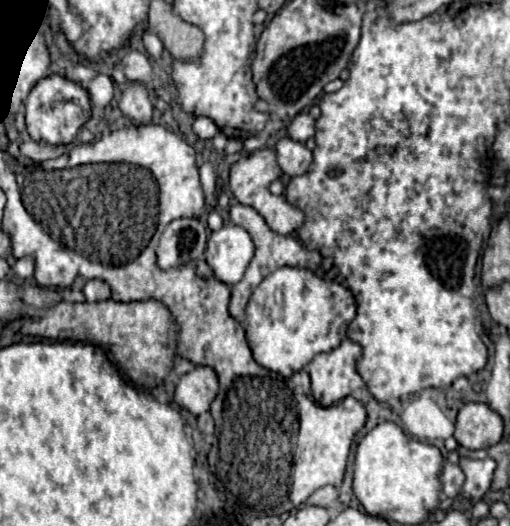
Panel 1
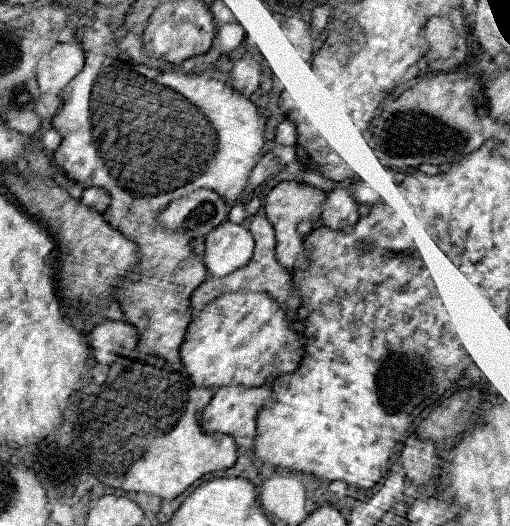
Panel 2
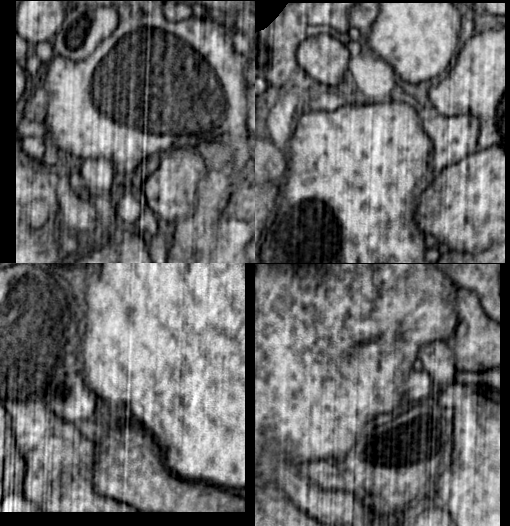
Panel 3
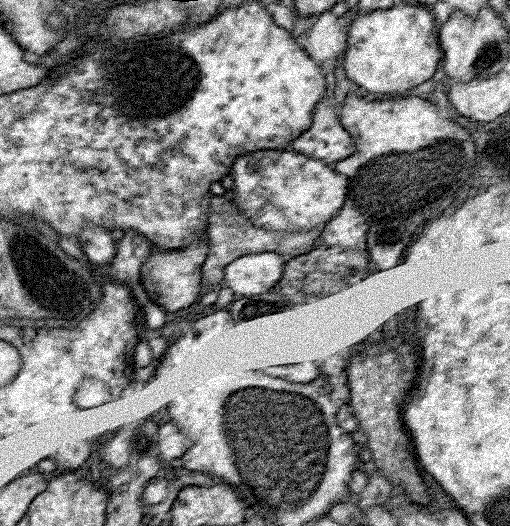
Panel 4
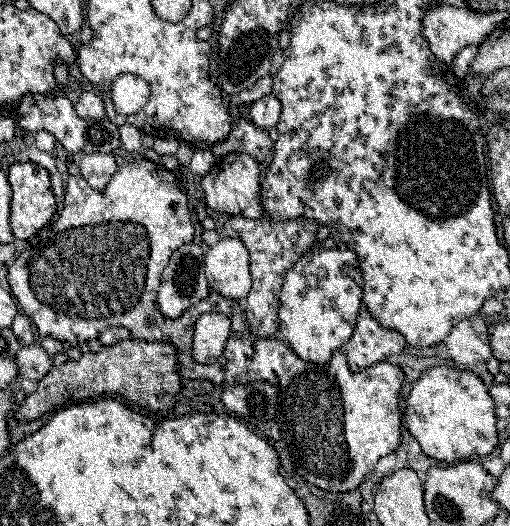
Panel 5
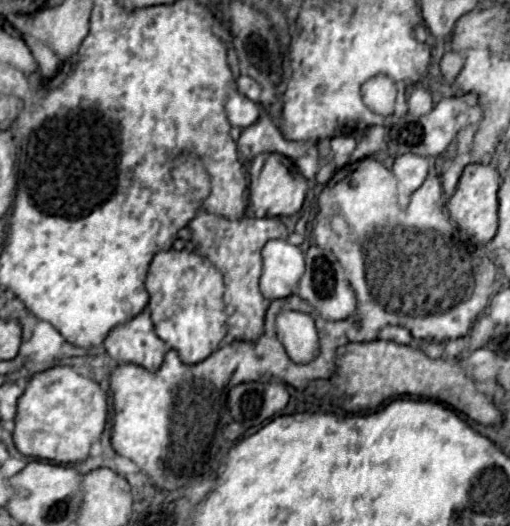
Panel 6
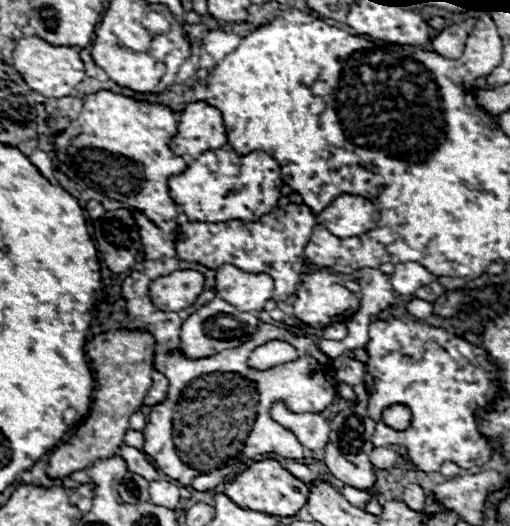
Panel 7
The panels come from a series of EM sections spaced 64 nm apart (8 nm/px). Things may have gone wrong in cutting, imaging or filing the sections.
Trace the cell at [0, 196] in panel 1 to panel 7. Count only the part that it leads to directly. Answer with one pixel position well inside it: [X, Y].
[165, 493]

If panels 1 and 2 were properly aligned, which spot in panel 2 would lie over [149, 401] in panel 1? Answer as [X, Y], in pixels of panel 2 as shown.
[64, 323]

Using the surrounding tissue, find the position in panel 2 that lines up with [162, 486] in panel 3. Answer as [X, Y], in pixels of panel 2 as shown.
[68, 227]

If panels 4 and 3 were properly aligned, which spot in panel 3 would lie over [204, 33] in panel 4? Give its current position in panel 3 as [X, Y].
[293, 174]

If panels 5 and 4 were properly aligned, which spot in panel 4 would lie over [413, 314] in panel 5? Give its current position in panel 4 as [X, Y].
[293, 95]

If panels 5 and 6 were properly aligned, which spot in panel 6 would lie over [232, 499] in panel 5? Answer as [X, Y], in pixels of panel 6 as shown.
[277, 499]

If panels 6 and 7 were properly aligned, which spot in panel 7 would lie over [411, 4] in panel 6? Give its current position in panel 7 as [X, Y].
[478, 467]

